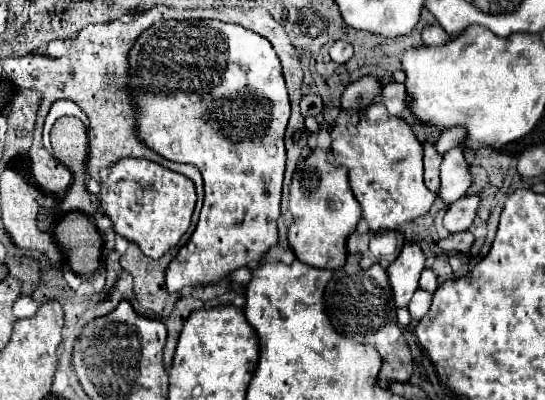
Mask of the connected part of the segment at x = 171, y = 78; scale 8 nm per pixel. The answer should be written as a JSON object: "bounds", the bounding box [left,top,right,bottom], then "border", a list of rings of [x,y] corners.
{"bounds":[129,19,289,293],"border":[[[213,19],[165,21],[165,23],[159,23],[157,27],[151,27],[149,31],[145,31],[145,35],[141,35],[141,39],[135,43],[135,47],[129,55],[129,65],[131,65],[131,73],[133,73],[131,91],[133,91],[133,97],[139,105],[137,109],[139,109],[139,137],[141,137],[141,141],[147,147],[151,147],[153,151],[157,151],[159,155],[163,155],[165,159],[195,165],[203,173],[203,181],[205,181],[205,201],[203,201],[203,209],[201,209],[201,215],[199,215],[199,223],[197,223],[191,239],[179,249],[177,257],[169,263],[169,267],[165,271],[167,291],[169,293],[181,293],[183,287],[209,285],[209,283],[215,283],[215,281],[227,277],[229,273],[233,273],[239,267],[261,263],[263,255],[273,245],[277,245],[277,241],[279,241],[277,219],[279,219],[281,183],[283,183],[283,173],[285,173],[283,133],[285,133],[285,127],[287,127],[287,121],[289,121],[289,97],[287,97],[287,93],[273,93],[273,81],[275,81],[275,91],[287,91],[287,89],[285,89],[279,57],[273,51],[271,43],[267,39],[263,39],[261,35],[257,35],[257,33],[253,33],[253,31],[241,27],[241,25],[227,25],[227,23],[213,21]]]}

